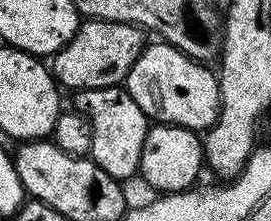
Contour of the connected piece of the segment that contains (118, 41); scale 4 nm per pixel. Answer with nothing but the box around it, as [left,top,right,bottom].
[51,18,146,92]

